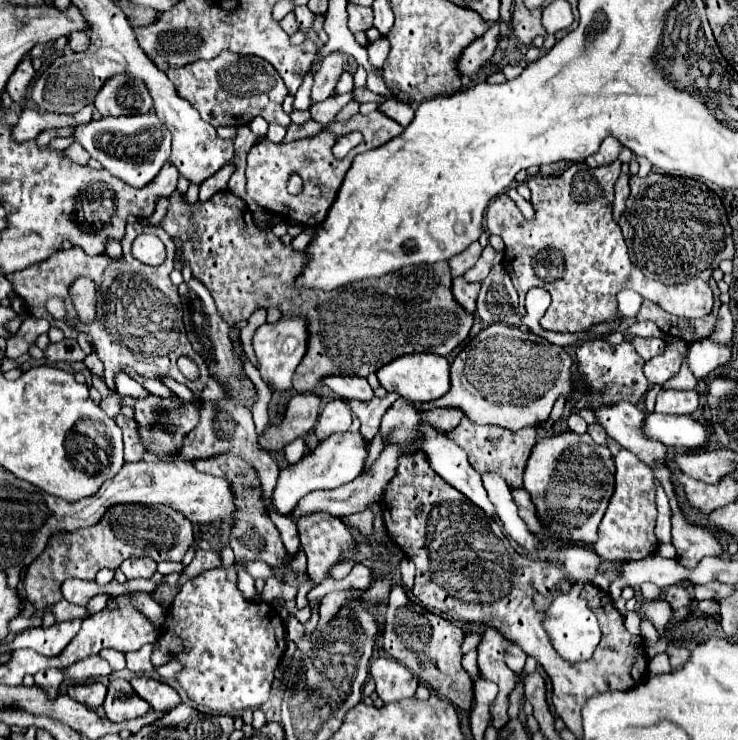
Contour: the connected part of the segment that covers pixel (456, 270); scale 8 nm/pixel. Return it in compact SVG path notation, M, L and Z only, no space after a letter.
M473 242L465 252L453 256L453 258L449 260L449 266L451 266L451 274L453 274L453 278L465 274L471 266L475 266L477 258L481 256L481 250L483 250L481 244L479 244L479 242Z

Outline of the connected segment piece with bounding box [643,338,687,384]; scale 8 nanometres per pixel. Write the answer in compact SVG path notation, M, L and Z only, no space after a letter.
M669 340L665 354L659 354L657 358L651 358L645 362L645 376L651 384L665 384L669 378L673 378L683 362L683 354L687 352L687 344L681 340Z

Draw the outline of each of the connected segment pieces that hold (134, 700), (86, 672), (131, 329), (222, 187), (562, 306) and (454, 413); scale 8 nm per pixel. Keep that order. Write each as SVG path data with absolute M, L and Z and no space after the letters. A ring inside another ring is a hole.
M111 680L109 682L109 690L107 690L107 698L105 698L105 714L111 722L125 722L125 720L133 720L139 716L145 716L151 706L137 698L137 694L133 694L133 688L129 686L127 680Z
M91 656L85 660L79 660L75 664L71 664L69 668L65 668L65 674L75 680L87 680L87 678L99 678L99 676L109 676L113 670L109 666L107 660L103 660L101 656Z
M135 222L135 224L127 224L127 232L125 232L125 238L121 240L121 244L123 244L123 258L121 260L111 260L105 256L89 258L79 246L73 246L69 250L55 252L45 262L39 262L39 264L27 266L25 270L7 274L7 280L13 284L13 290L25 300L27 312L31 316L49 320L51 326L65 330L67 338L71 338L67 334L67 330L75 330L75 338L81 332L85 332L93 338L95 354L105 364L105 382L111 390L115 390L115 376L119 372L123 372L125 368L133 368L143 378L159 380L159 378L169 376L181 384L187 384L193 392L201 392L205 388L205 382L209 380L209 372L207 372L203 358L193 352L193 348L187 340L187 334L183 328L183 310L181 310L177 286L173 286L169 280L169 274L175 266L175 242L173 242L173 238L165 230L161 230L161 226L141 226ZM143 232L157 234L163 240L163 244L167 248L167 258L161 266L147 266L147 264L143 264L131 256L131 244ZM77 276L91 276L99 286L97 320L89 326L85 326L77 320L75 308L67 296L67 288ZM55 296L65 302L67 320L57 320L47 312L45 302L49 298L55 298ZM179 356L189 356L199 366L201 376L195 382L187 380L179 372L179 368L177 368Z
M228 163L213 176L206 179L200 186L198 199L200 201L206 201L215 193L225 191L227 189L228 181L234 171L234 165L232 163Z
M619 160L611 162L609 166L599 166L599 168L591 168L591 166L585 166L585 162L577 162L571 168L567 168L561 176L531 176L531 178L527 178L527 186L531 188L531 204L535 206L535 212L537 212L537 218L533 222L523 218L517 204L507 194L497 196L487 208L485 218L487 218L489 234L499 234L505 242L503 268L511 276L513 286L519 294L521 314L525 314L523 302L525 302L525 294L529 288L539 286L551 294L551 306L547 308L545 316L539 320L543 330L583 332L591 324L613 320L615 312L617 312L615 294L623 288L631 288L631 290L639 292L641 296L645 296L647 300L659 304L669 314L683 316L683 318L701 318L701 316L709 314L713 308L711 288L701 278L693 278L685 284L665 286L657 280L645 278L643 272L631 262L621 228L615 224L615 220L611 216L613 186L621 174L621 166L623 164Z
M437 408L437 410L429 410L427 414L427 420L431 424L435 424L439 430L445 430L445 432L451 432L459 420L465 416L461 414L461 410L445 410L445 408Z

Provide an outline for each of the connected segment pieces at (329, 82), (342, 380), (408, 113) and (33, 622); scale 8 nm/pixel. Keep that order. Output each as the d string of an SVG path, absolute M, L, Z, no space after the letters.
M341 50L331 52L323 60L319 72L315 74L315 84L313 84L313 90L311 90L313 102L321 102L321 100L325 100L333 94L335 84L339 82L339 76L343 74L343 64L345 64L345 54Z
M329 376L323 380L323 384L327 384L339 398L345 398L345 400L355 398L359 402L369 402L369 398L375 396L369 382L357 376Z
M389 98L385 104L379 106L379 110L389 114L389 118L397 120L401 126L407 126L413 120L413 114L415 114L409 104L403 104L403 102L395 100L395 98Z
M17 616L17 618L13 618L11 622L9 622L9 632L11 634L19 634L19 632L23 632L25 628L31 628L31 626L39 626L41 624L41 618L37 618L37 616L33 616L33 618L25 618L25 616Z

